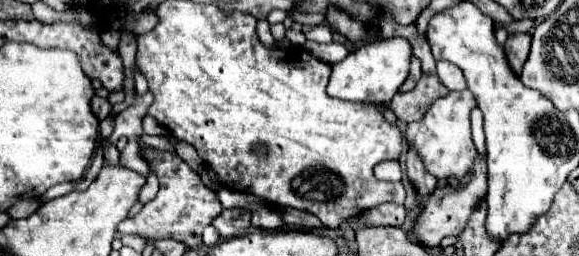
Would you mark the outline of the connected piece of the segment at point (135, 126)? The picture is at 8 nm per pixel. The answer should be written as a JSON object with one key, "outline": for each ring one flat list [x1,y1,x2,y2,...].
{"outline":[[150,91,144,93,144,95,134,93,132,107,128,107,126,111,122,111,114,119,114,133,112,133,110,141,116,143,122,135,128,137,128,139,134,139,134,137,144,135,144,131,142,131,142,119,146,117,150,105,152,105,152,93]]}

